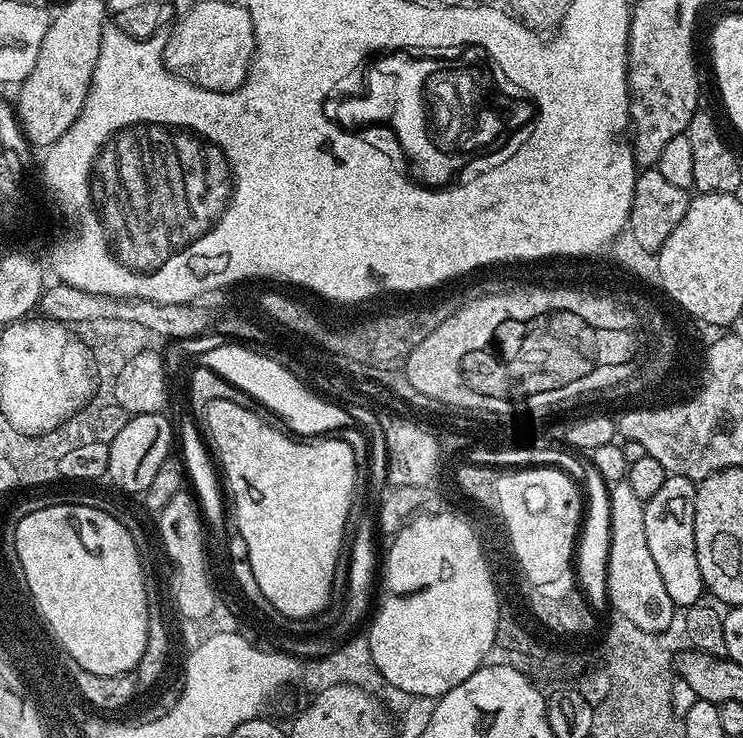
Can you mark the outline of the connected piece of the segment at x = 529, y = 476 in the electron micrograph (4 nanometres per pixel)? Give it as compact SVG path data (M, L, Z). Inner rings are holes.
M521 467L504 473L496 480L494 495L508 516L509 528L514 530L524 566L532 571L532 581L538 586L562 594L574 583L574 553L582 527L581 489L573 477L559 468Z

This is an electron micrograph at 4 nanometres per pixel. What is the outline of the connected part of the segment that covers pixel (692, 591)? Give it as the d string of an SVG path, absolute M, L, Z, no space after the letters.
M668 475L662 482L658 494L644 505L646 522L646 546L654 557L654 566L662 574L666 594L670 594L677 608L688 608L701 603L705 595L704 579L698 570L698 554L694 542L694 502L696 501L697 481L685 476Z

